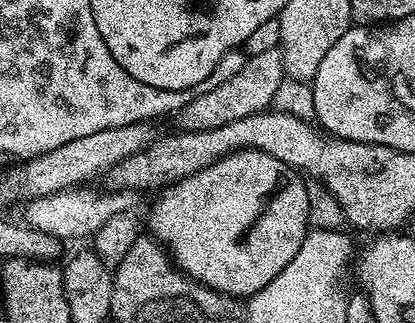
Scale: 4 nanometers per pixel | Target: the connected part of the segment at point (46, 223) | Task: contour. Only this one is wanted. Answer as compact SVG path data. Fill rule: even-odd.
M80 185L73 187L69 191L57 191L52 195L42 195L36 199L26 200L23 211L26 226L40 230L55 236L62 241L68 239L83 239L94 237L97 229L113 217L113 213L132 210L132 192L126 189L102 189L94 191L91 185Z

